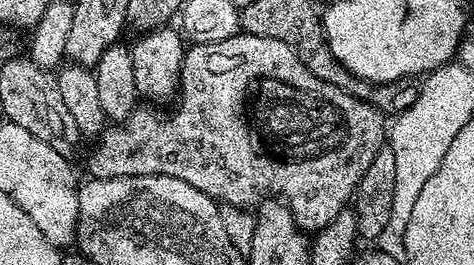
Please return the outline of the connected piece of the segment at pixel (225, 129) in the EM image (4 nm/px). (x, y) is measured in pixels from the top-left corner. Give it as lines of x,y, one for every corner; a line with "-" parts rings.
237,34
226,38
226,42
192,44
185,51
184,61
180,66
180,86
175,104
176,109
169,116
163,116
162,113
155,112
152,109
155,107
152,106
144,106
148,108
137,106
125,120
109,123
99,133
98,139
95,141
97,144
93,146
92,153
88,156
89,173
87,175
98,179
112,179
128,175
182,178
182,182
190,182
190,186
194,186
194,190
202,190
202,194
206,194
211,200
215,200
221,205
232,205
238,209
245,210
259,205
264,197
279,198
292,211
292,217
297,226
305,234
315,234
320,229
325,228
338,213
345,211
349,202
356,195
358,182
362,182
362,174
366,174
366,170
370,167
370,162
374,162
374,154
378,154
378,150
385,147
386,144
385,113
364,100
359,100
350,94
346,94
346,90
342,90
330,82
322,82
322,78
314,75
300,61
296,51
286,42
269,36

